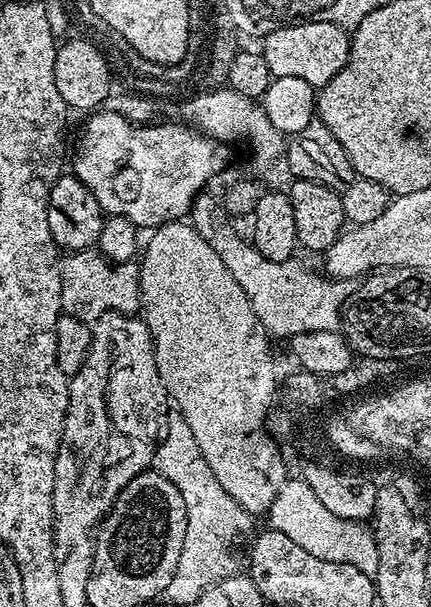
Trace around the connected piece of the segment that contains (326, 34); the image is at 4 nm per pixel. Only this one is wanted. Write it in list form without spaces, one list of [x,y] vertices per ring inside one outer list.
[[[298,21],[288,25],[277,25],[259,47],[261,56],[267,61],[267,69],[273,77],[299,77],[315,89],[323,88],[343,65],[349,56],[350,32],[346,28],[327,21]]]

